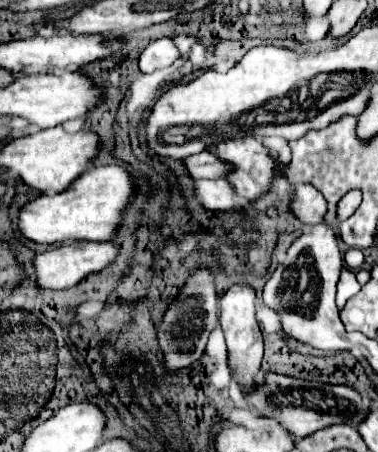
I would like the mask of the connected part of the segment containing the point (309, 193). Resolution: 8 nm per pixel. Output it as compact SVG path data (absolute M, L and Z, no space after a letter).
M296 185L290 209L302 223L322 223L322 217L326 213L326 201L314 187Z

